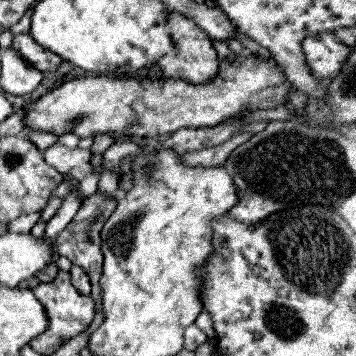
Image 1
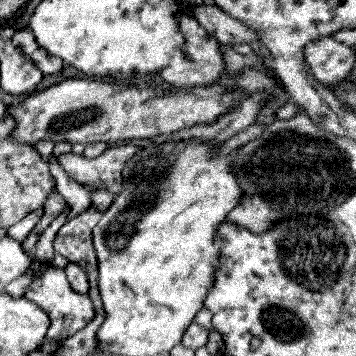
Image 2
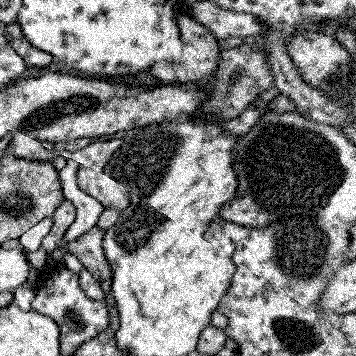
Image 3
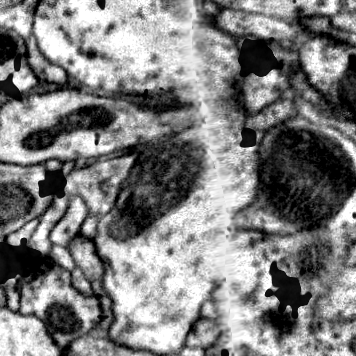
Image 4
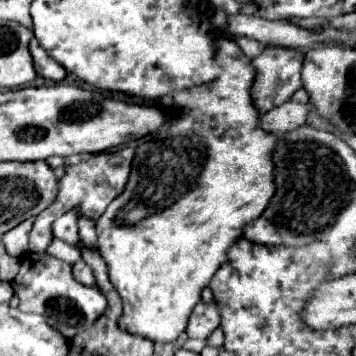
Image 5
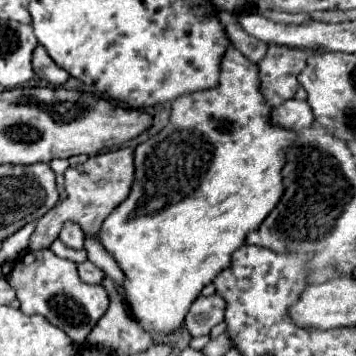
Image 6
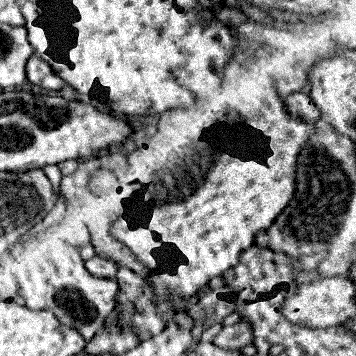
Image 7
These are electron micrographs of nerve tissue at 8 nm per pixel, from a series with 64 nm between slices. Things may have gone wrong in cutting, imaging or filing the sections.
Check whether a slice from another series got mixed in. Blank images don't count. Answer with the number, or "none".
none

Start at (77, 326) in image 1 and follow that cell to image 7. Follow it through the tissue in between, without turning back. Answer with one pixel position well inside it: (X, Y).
(52, 276)

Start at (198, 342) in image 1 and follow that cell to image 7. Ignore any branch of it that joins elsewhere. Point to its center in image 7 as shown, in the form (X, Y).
(216, 305)

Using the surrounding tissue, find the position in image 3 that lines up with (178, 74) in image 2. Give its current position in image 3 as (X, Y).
(165, 66)

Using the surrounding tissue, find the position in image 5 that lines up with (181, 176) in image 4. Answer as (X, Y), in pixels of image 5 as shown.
(180, 170)

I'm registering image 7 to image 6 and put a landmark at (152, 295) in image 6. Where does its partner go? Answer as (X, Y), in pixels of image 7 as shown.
(158, 291)

